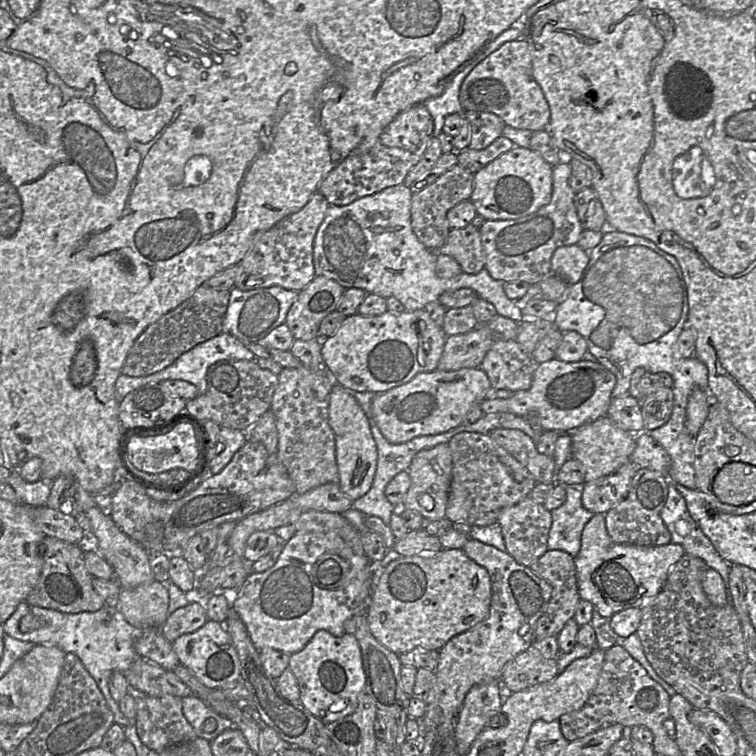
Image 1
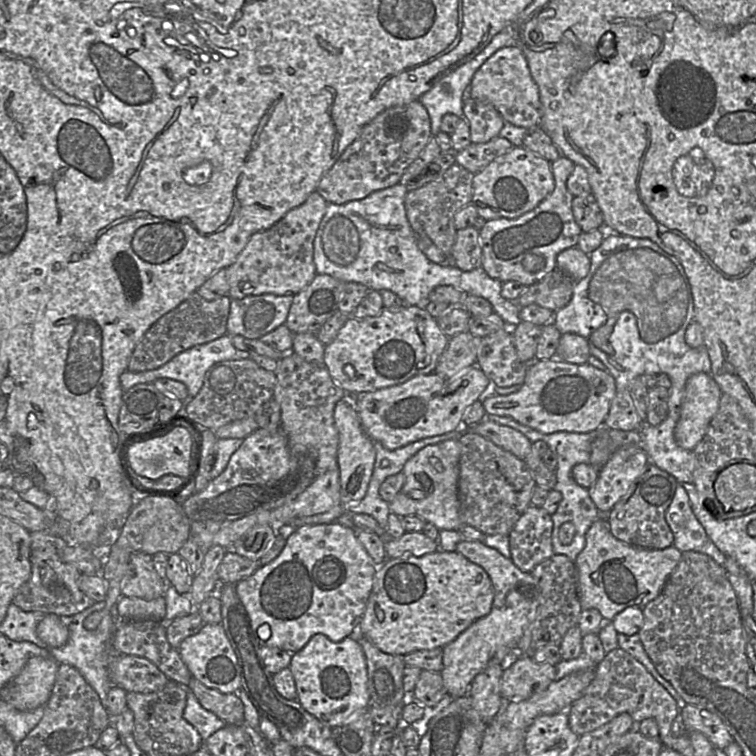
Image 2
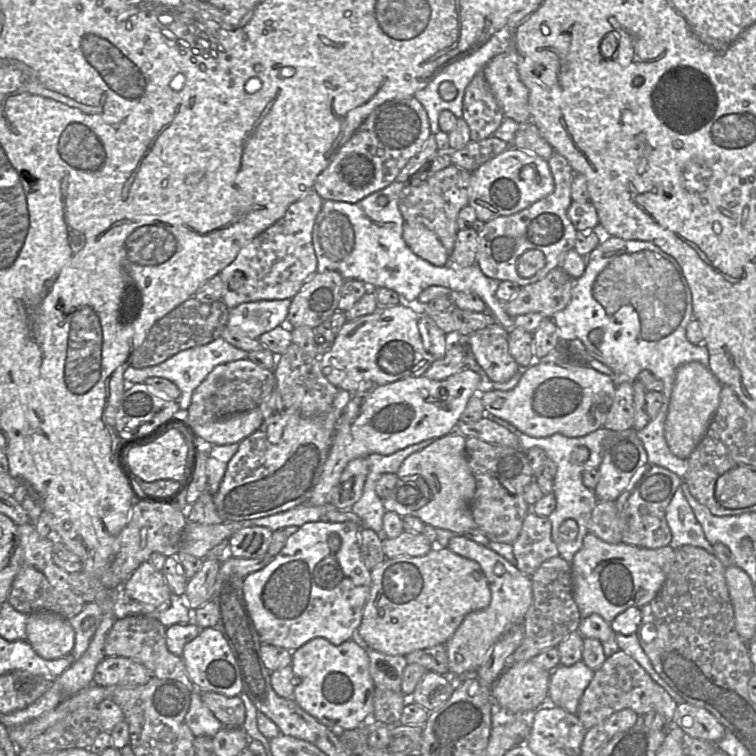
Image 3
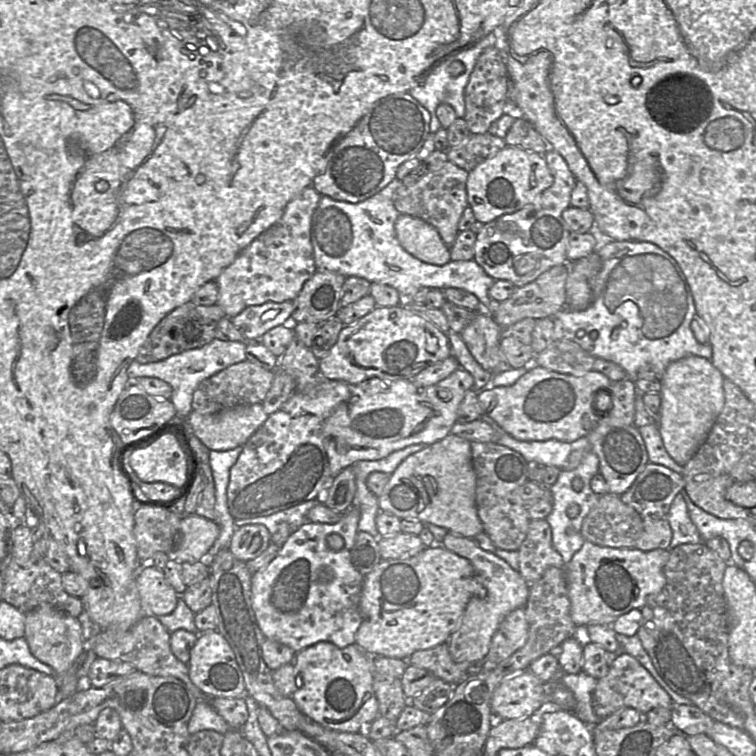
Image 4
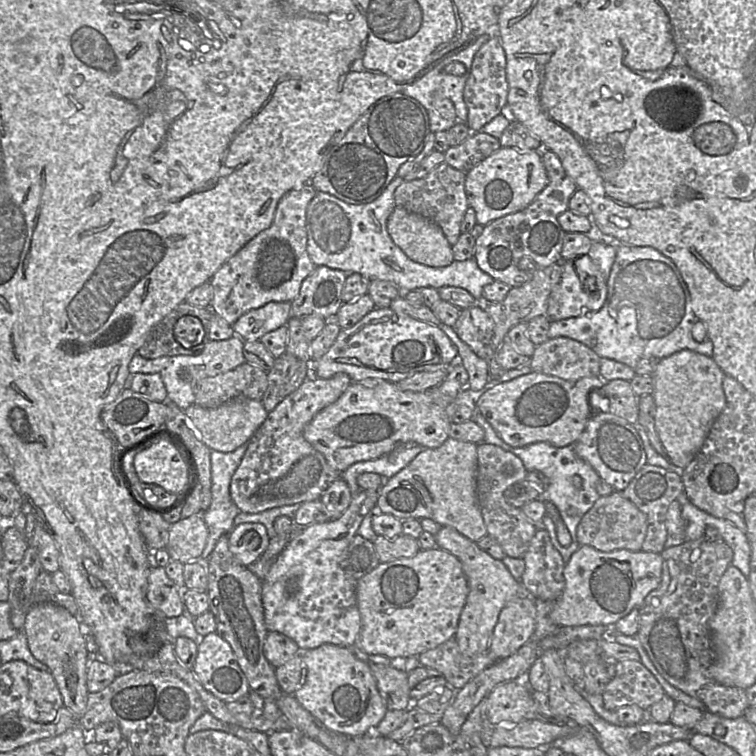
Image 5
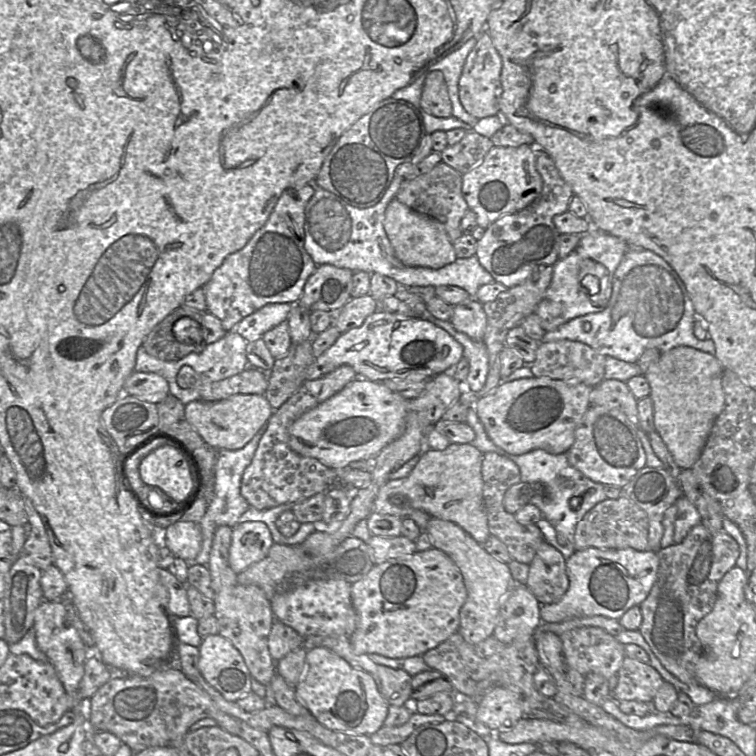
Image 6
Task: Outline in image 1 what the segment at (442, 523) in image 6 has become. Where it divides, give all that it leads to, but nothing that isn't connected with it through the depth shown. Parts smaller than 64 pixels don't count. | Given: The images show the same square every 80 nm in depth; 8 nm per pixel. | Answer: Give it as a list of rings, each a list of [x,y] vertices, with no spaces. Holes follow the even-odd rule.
[[[471,538],[462,550],[490,575],[490,613],[484,621],[453,637],[440,650],[439,663],[435,669],[435,699],[427,705],[421,718],[423,733],[431,731],[444,721],[457,719],[472,686],[501,679],[505,665],[533,646],[537,622],[545,612],[552,595],[552,586],[546,580],[536,575],[530,567],[519,564],[507,552]]]

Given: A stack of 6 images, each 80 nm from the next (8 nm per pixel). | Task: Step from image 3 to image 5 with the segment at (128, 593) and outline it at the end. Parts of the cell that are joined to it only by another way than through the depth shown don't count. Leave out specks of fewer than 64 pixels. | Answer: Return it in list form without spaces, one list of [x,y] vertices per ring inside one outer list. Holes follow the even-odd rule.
[[[153,565],[147,586],[150,605],[166,618],[177,617],[185,610],[182,591],[165,571],[165,567]]]

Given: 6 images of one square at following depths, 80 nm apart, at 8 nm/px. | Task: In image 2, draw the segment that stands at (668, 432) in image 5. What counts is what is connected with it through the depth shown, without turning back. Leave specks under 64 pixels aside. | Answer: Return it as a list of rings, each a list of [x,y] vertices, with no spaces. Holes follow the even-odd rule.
[[[696,373],[686,382],[680,417],[674,429],[678,446],[693,451],[719,408],[722,391],[711,374]]]

